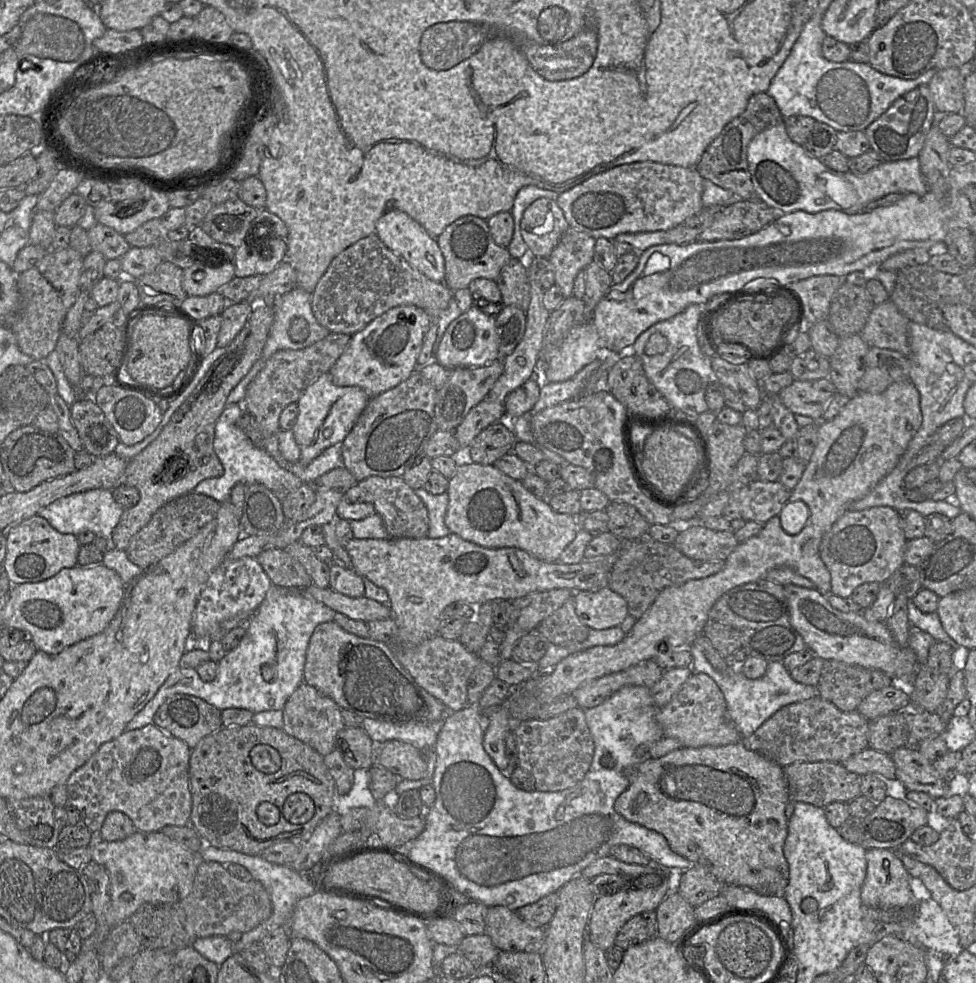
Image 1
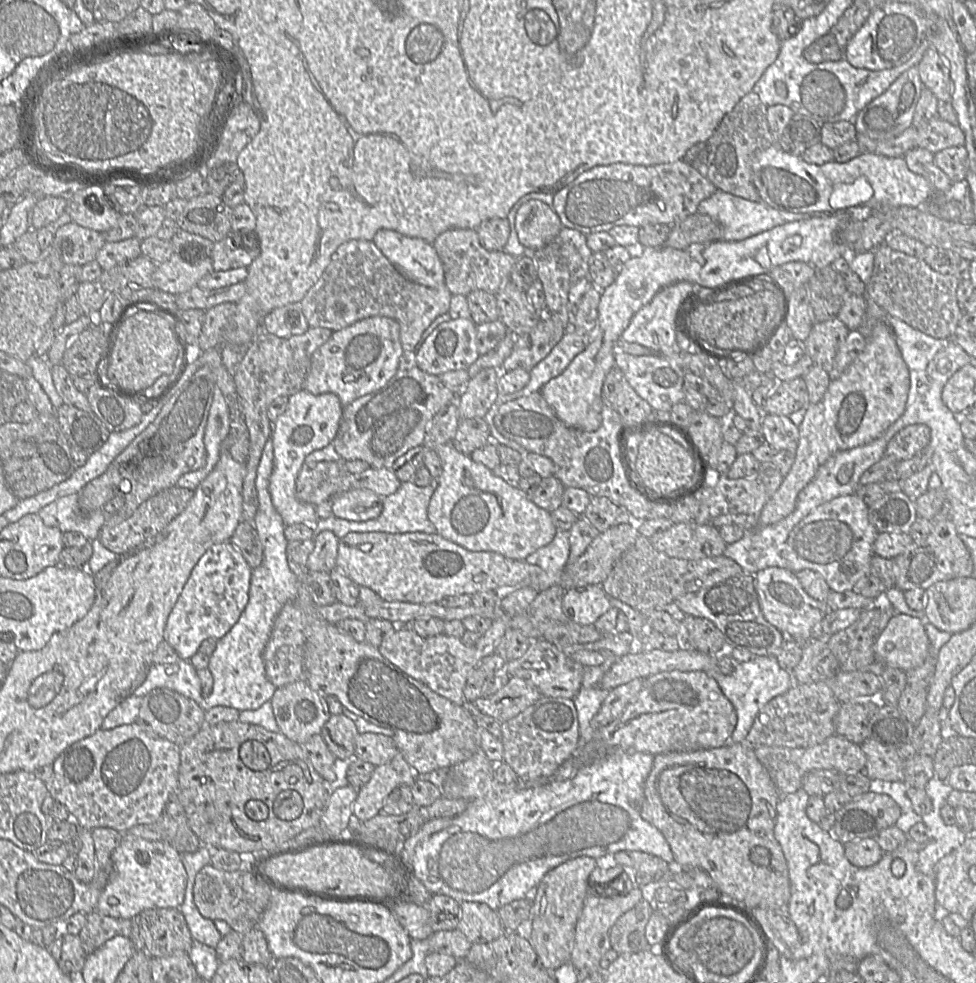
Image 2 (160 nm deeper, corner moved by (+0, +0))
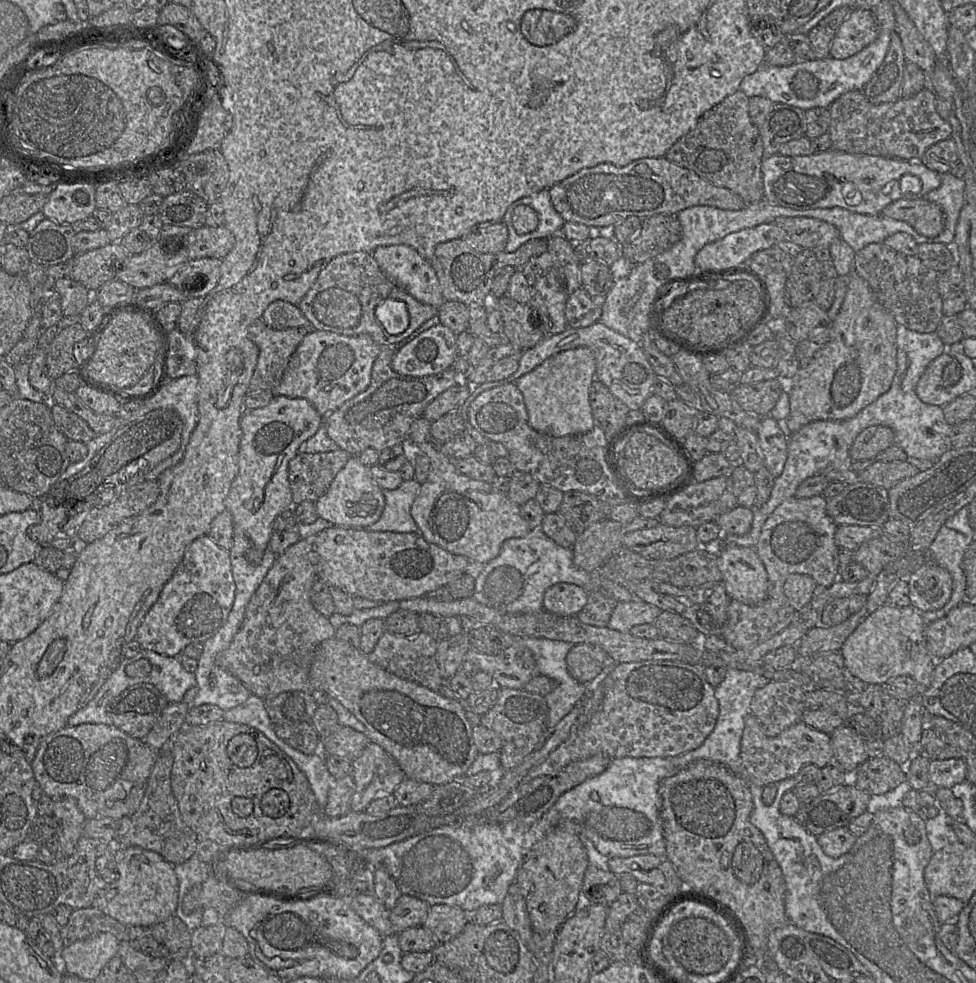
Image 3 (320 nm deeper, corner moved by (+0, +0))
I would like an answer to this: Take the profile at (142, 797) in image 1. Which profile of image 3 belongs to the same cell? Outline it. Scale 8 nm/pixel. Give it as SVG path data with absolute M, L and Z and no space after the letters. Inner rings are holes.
M84 723L66 726L41 738L31 767L37 784L53 800L74 799L86 819L120 819L139 808L159 752L114 725Z

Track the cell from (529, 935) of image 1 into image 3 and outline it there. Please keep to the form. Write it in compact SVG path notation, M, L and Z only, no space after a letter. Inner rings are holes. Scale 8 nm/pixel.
M436 904L430 907L422 926L443 943L457 936L469 922L470 914L460 907Z

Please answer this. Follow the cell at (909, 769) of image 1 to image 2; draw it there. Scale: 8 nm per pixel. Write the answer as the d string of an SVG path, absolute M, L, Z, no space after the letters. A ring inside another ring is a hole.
M867 739L859 746L866 756L864 773L870 780L904 781L904 760L894 747L874 739Z

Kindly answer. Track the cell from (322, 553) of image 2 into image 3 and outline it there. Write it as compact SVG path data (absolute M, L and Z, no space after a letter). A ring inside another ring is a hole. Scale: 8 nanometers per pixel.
M300 539L295 544L289 546L283 554L276 557L275 562L272 567L267 572L265 578L254 592L251 597L246 610L243 622L237 634L234 636L229 647L215 657L215 664L220 668L224 669L235 678L237 678L242 685L251 692L252 695L262 698L263 700L270 698L272 696L276 696L283 692L289 691L302 691L302 692L311 692L311 683L309 679L309 670L314 657L314 653L316 648L319 646L321 642L324 640L335 637L336 629L331 625L328 618L319 613L312 605L310 601L310 590L316 581L316 565L318 563L318 556L316 552L312 548L312 539Z

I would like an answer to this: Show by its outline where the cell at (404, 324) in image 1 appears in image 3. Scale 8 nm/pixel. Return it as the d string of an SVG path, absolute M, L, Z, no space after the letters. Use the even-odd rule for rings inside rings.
M313 330L303 338L290 357L280 382L272 392L304 398L325 418L369 387L372 367L381 349L368 334L346 336Z

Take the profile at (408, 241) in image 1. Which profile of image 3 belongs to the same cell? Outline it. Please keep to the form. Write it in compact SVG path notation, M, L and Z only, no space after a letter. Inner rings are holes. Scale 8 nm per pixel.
M379 246L371 254L385 275L416 300L437 309L444 304L434 268L414 248Z

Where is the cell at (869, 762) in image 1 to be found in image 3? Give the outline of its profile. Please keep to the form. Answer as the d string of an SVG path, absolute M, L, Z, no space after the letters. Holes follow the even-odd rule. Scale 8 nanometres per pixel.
M751 712L745 718L740 758L746 779L759 786L793 778L806 765L815 765L821 769L834 763L829 734L798 722L780 734L768 737L764 734L759 720Z

